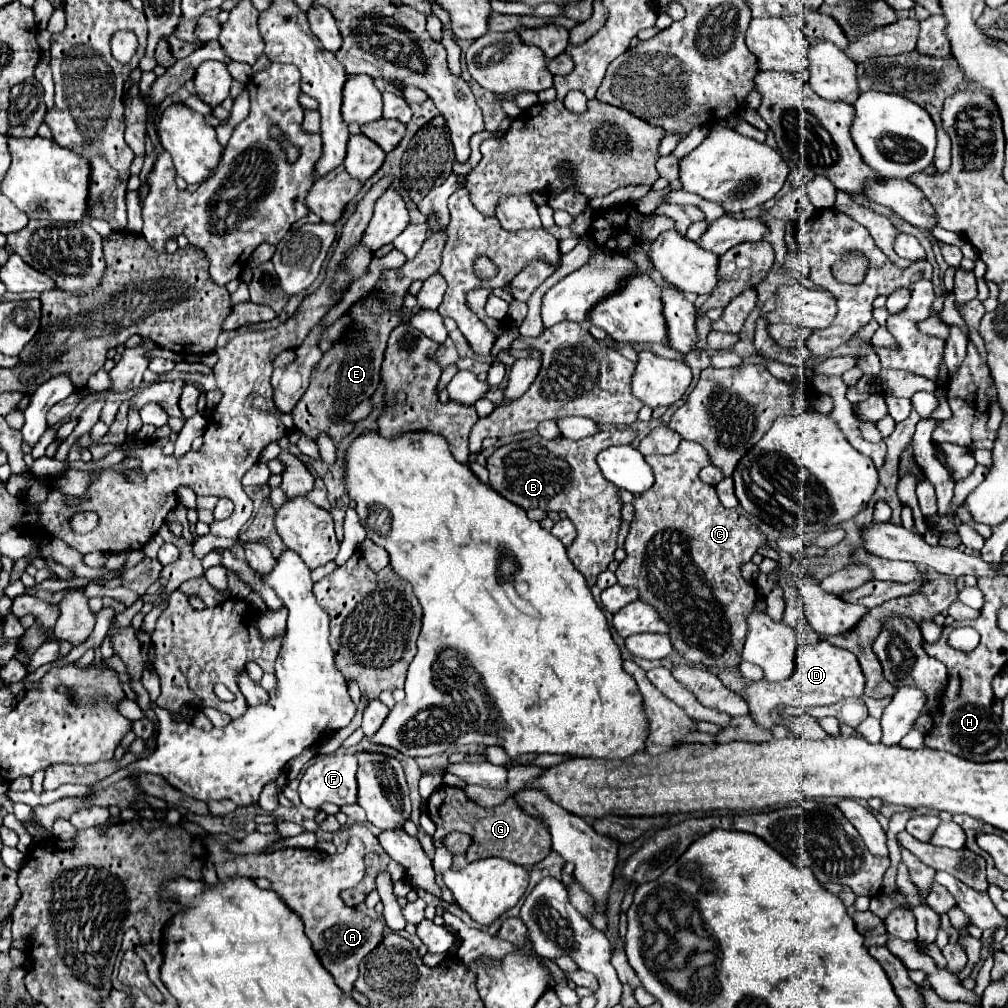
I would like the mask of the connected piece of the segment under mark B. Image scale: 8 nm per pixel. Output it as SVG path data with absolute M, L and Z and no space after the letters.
M604 430L582 440L568 440L564 436L544 440L534 434L532 438L500 446L486 464L490 472L490 488L512 504L524 510L542 508L566 512L578 530L578 536L568 546L568 558L584 574L588 586L594 586L598 574L614 560L614 552L618 548L616 538L622 524L618 486L610 484L602 474L594 474L594 460L610 446L632 444L634 436L636 434L632 430Z

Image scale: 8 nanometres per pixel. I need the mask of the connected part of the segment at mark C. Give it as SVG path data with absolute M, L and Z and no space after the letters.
M682 440L678 452L670 456L648 456L646 462L654 468L656 482L634 500L636 518L630 524L630 534L624 544L628 556L616 570L618 584L638 588L640 600L656 608L670 626L674 650L688 662L708 668L738 666L746 638L746 612L756 602L756 588L742 578L740 566L750 562L760 546L766 546L766 534L734 508L724 508L716 488L698 478L698 472L710 464L706 460L706 450L700 448L700 444Z

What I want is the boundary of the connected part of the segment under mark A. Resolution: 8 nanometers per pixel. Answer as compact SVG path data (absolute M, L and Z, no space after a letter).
M226 834L210 836L206 840L208 852L218 852L214 856L218 878L222 882L232 880L234 876L244 876L252 880L268 878L270 890L274 890L286 902L286 906L304 922L304 932L310 938L320 964L334 976L336 984L346 994L350 994L358 976L358 964L382 942L386 926L384 920L374 920L364 912L346 906L340 898L340 890L356 886L366 873L362 840L358 840L358 836L352 836L342 854L326 854L322 850L306 848L282 848L274 852L254 852L246 856L228 854L226 844L230 840L232 838Z

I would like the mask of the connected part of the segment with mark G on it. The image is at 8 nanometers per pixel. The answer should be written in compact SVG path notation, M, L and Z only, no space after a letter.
M440 786L428 800L428 814L432 822L436 824L436 838L444 838L450 832L458 830L472 838L470 848L466 850L466 860L476 862L490 856L506 858L518 866L534 866L542 862L550 854L550 830L540 820L534 820L528 816L520 806L516 806L516 800L510 798L506 804L500 804L498 808L478 808L476 804L466 802L466 794L462 788L448 788Z

